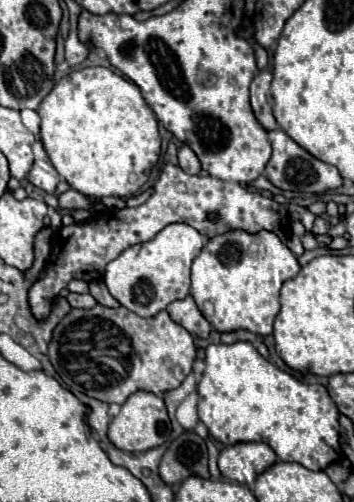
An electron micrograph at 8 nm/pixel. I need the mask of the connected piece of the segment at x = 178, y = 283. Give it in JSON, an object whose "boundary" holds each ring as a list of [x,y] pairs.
{"boundary":[[[182,222],[166,226],[154,240],[124,250],[106,266],[104,282],[110,294],[130,312],[142,318],[152,318],[166,310],[170,302],[184,300],[190,294],[190,266],[202,252],[204,238]]]}

